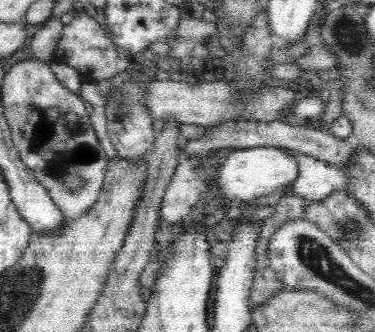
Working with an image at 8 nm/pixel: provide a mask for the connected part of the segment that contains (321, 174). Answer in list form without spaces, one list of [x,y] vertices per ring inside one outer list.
[[[285,149],[289,156],[297,160],[299,175],[291,183],[295,197],[311,201],[323,201],[333,191],[345,190],[348,186],[347,174],[339,166],[321,161],[309,155],[297,153],[297,149]]]

